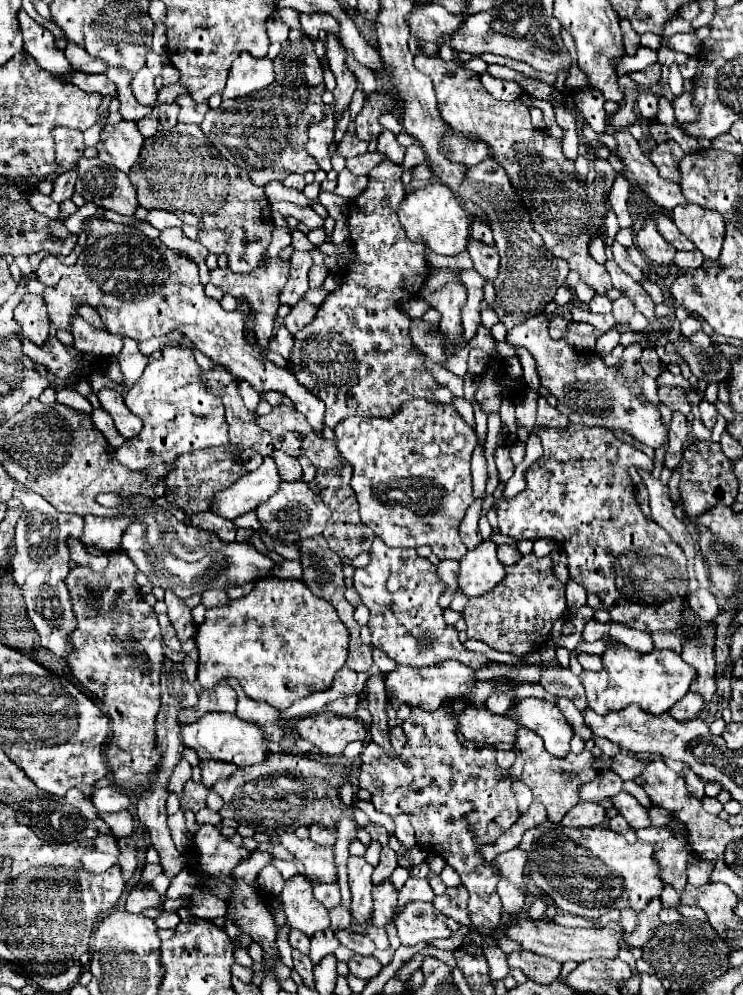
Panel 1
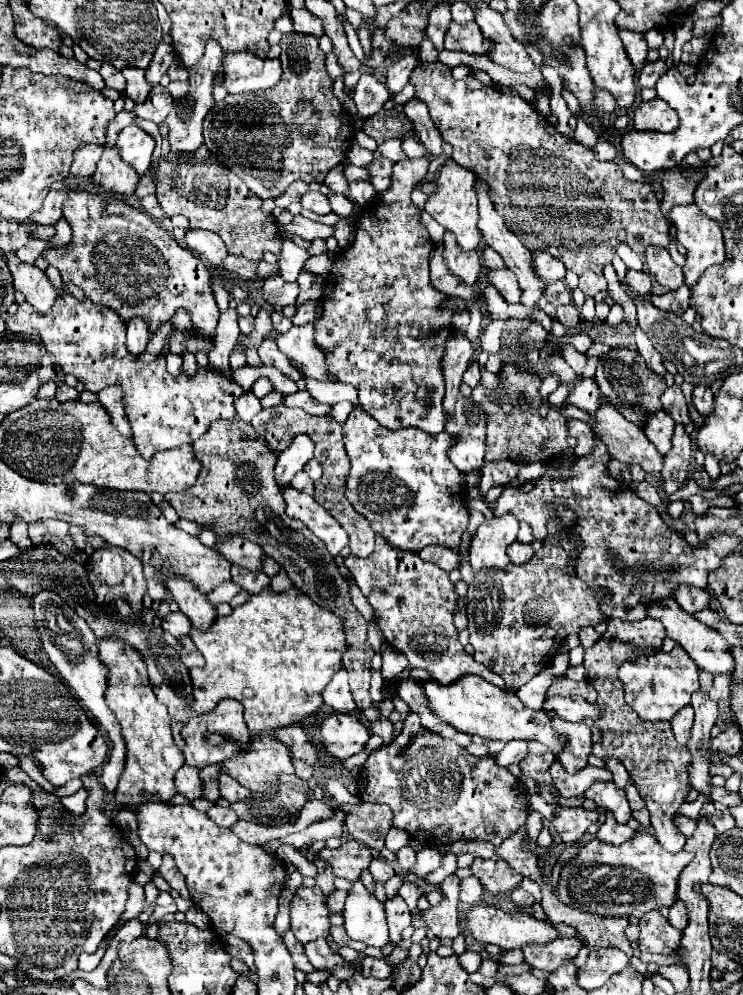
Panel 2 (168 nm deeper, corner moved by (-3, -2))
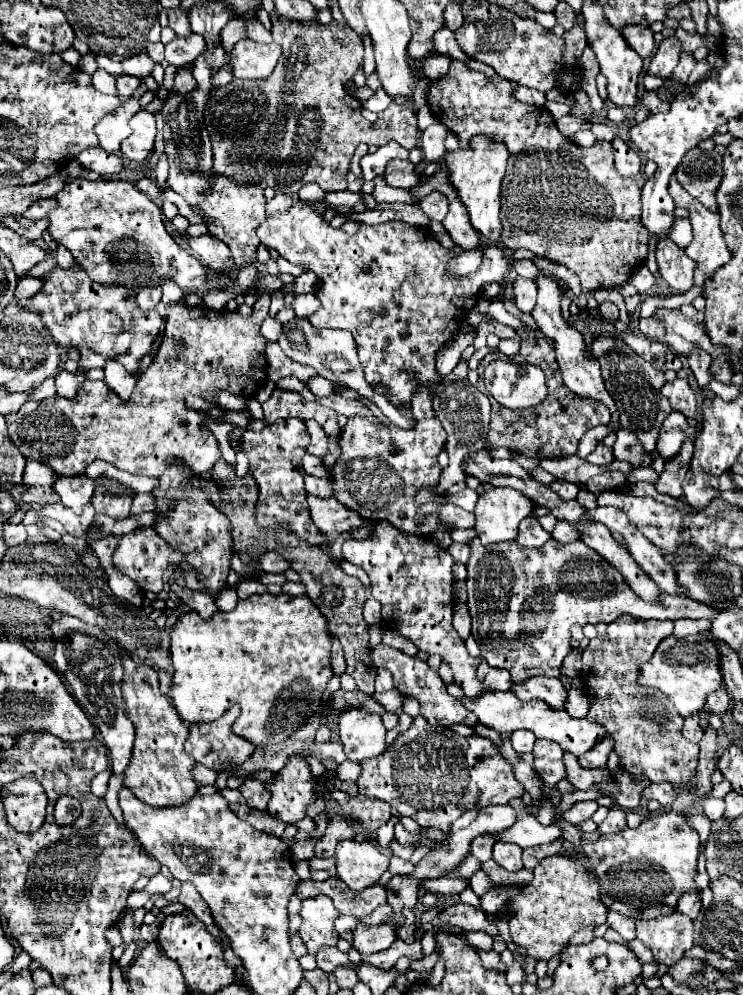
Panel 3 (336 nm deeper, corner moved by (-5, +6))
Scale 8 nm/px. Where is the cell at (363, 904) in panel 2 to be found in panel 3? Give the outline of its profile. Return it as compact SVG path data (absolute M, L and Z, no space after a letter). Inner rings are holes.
M360 920L354 930L354 948L362 954L374 954L390 948L396 938L396 928L392 928L392 924L364 924Z

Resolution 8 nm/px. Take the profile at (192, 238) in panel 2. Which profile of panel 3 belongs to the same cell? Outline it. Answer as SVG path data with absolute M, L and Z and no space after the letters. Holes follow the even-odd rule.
M206 234L198 238L190 238L190 248L196 252L196 256L204 266L216 272L228 272L234 268L228 246L222 240L216 240L214 236Z

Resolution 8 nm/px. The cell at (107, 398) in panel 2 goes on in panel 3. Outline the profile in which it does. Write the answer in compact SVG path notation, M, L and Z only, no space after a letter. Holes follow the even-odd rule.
M116 360L106 362L104 372L106 372L104 382L108 384L108 388L112 388L122 400L128 400L130 394L132 394L132 390L136 388L134 376L120 362L116 362Z

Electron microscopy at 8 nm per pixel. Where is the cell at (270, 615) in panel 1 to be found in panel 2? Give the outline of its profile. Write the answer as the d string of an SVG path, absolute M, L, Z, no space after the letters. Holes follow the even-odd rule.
M266 588L264 592L250 596L246 604L234 608L230 616L216 618L208 632L200 632L198 628L192 628L190 632L194 646L206 660L204 668L190 668L194 712L206 714L214 710L220 700L234 698L244 706L244 720L252 736L274 736L278 728L298 724L312 716L322 706L322 690L342 668L346 640L342 620L326 608L318 608L318 604L296 588L282 594Z

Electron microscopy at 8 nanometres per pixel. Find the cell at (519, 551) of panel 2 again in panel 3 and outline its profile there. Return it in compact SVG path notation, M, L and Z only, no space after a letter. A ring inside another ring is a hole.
M528 516L520 522L520 528L518 528L518 538L516 542L520 546L526 546L526 548L540 548L544 546L544 542L548 542L552 536L536 522L534 516Z

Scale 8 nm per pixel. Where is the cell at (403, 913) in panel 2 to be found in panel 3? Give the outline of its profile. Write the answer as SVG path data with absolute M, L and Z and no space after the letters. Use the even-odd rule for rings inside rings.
M404 910L404 918L406 920L398 928L398 938L404 940L404 942L414 942L414 924L416 924L416 918L414 918L412 910Z

